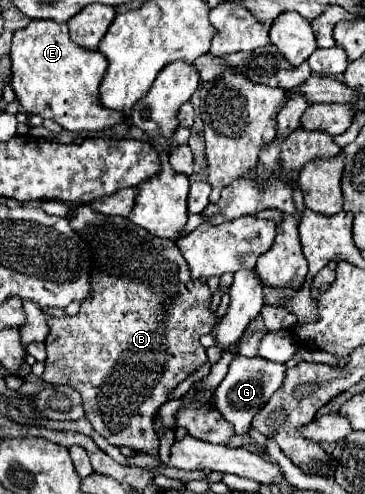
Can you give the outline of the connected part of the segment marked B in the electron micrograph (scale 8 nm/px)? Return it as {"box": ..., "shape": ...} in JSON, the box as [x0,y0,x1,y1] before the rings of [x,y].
{"box":[42,205,218,453],"shape":[[[82,205],[78,207],[72,217],[70,217],[70,225],[72,229],[88,239],[88,243],[92,245],[94,249],[94,255],[96,255],[96,267],[92,271],[92,295],[90,299],[86,299],[80,307],[80,313],[74,315],[74,317],[52,317],[50,319],[50,333],[46,337],[46,353],[48,353],[48,359],[46,359],[46,371],[42,375],[42,379],[50,385],[70,385],[74,387],[80,395],[82,395],[82,405],[84,405],[84,411],[86,411],[86,419],[92,423],[92,427],[108,439],[108,443],[116,445],[116,447],[130,447],[130,449],[136,449],[136,451],[146,451],[146,453],[154,453],[158,451],[158,437],[154,433],[154,417],[160,409],[160,405],[164,405],[168,399],[170,399],[170,393],[190,375],[194,373],[198,367],[202,367],[208,357],[206,357],[206,349],[200,345],[200,337],[210,333],[212,327],[218,323],[216,315],[210,311],[210,289],[206,285],[204,279],[192,279],[190,277],[190,271],[188,271],[188,263],[184,261],[180,249],[176,247],[176,243],[166,243],[166,239],[158,239],[154,235],[150,235],[146,229],[142,227],[136,227],[132,225],[128,219],[124,217],[106,217],[102,213],[96,213],[92,207],[88,205]]]}

